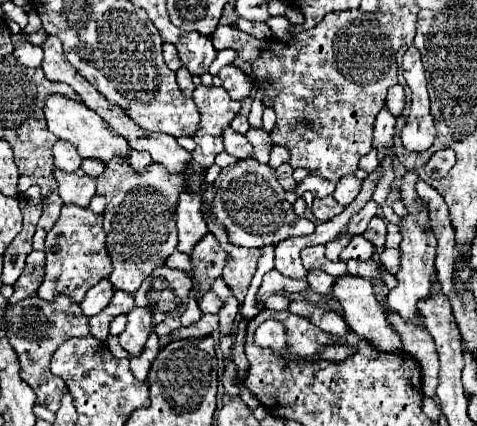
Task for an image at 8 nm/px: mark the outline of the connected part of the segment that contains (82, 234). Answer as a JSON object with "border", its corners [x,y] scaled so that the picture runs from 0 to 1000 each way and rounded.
{"border":[[[134,484],[126,512],[96,554],[96,648],[80,690],[92,704],[109,704],[117,690],[138,690],[155,709],[168,709],[210,653],[222,653],[235,638],[235,615],[218,568],[222,549],[214,540],[210,502],[197,502],[189,488]]]}

